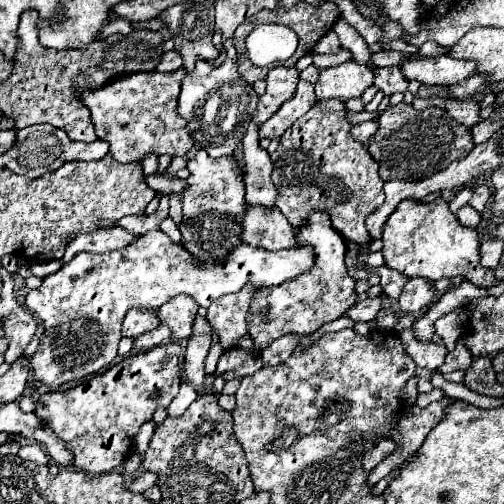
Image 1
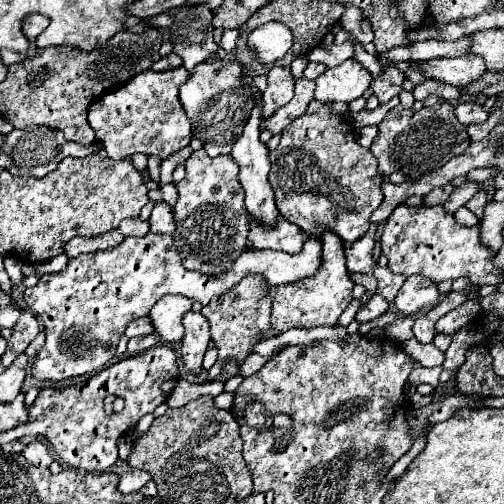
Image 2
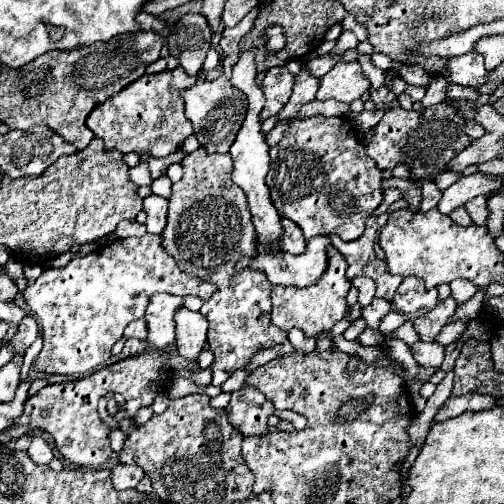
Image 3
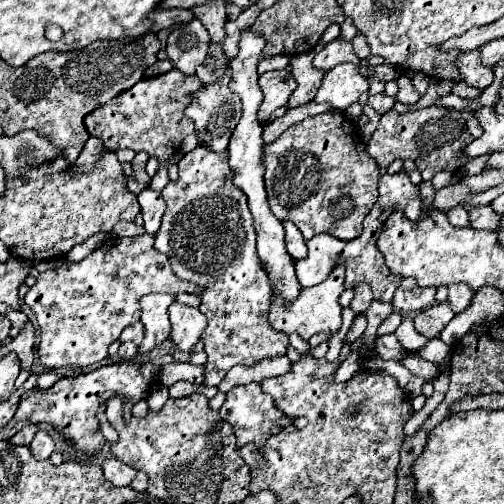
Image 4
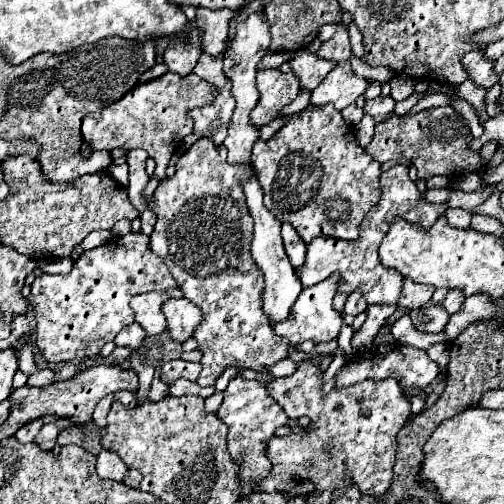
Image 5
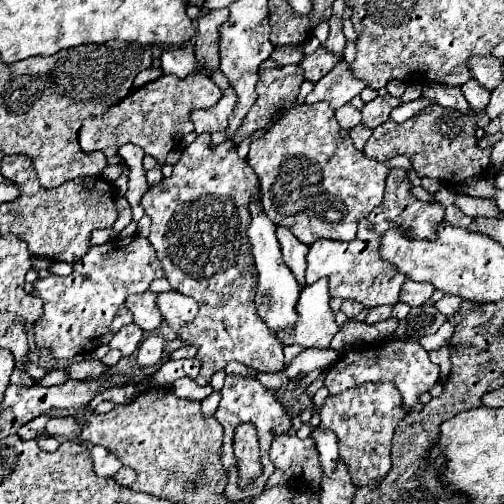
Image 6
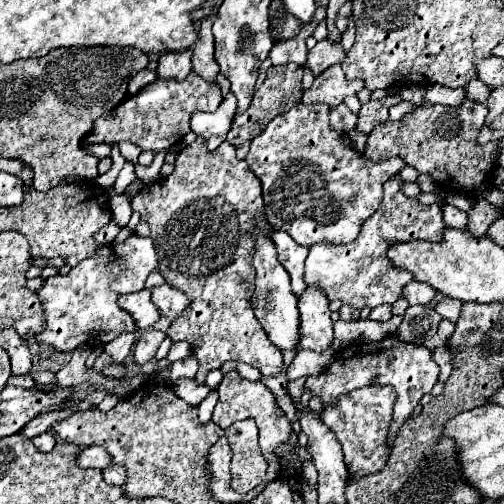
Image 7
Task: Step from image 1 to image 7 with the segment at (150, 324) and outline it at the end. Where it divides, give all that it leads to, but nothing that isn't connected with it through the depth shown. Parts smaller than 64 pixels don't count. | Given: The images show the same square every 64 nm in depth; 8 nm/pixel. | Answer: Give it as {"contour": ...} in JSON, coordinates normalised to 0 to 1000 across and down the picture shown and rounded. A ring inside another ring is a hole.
{"contour":[[[242,659],[206,687],[206,698],[226,710],[226,722],[242,722],[246,710],[258,702],[262,687],[270,683],[270,675],[274,675],[274,659]]]}

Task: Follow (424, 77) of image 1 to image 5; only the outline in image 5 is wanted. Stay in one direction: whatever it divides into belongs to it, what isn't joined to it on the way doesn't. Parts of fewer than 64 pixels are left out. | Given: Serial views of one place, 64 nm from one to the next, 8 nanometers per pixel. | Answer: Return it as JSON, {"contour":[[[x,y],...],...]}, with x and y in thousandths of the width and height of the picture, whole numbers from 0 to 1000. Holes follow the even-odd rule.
{"contour":[[[952,99],[929,103],[917,115],[917,131],[929,143],[929,155],[956,175],[972,175],[988,163],[988,147],[980,143],[980,123],[960,119],[960,107]]]}

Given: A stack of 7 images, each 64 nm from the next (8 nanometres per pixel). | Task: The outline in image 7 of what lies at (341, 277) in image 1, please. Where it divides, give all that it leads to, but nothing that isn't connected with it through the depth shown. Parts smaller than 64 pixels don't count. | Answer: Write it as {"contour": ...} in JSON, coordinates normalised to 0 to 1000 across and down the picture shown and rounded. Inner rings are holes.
{"contour":[[[611,567],[595,583],[595,690],[615,690],[623,698],[643,698],[659,687],[663,655],[655,635],[651,591],[631,567]]]}

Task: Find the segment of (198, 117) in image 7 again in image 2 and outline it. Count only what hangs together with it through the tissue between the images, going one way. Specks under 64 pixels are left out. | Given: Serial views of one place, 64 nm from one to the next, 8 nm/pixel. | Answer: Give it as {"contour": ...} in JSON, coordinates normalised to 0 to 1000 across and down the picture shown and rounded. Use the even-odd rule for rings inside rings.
{"contour":[[[472,119],[437,123],[421,135],[393,135],[373,151],[365,167],[357,167],[357,202],[365,206],[365,222],[381,242],[385,270],[401,282],[405,298],[417,310],[456,306],[460,286],[476,274],[484,246],[504,214],[504,190],[496,171],[488,171],[476,155]]]}

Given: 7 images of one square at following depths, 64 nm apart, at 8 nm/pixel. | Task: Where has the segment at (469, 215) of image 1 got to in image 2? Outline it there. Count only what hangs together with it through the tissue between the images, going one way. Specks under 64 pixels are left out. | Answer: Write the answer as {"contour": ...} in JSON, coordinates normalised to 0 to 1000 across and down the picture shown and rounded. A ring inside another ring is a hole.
{"contour":[[[917,409],[917,413],[909,413],[905,417],[905,425],[901,425],[901,433],[917,444],[917,448],[944,448],[952,437],[925,413],[925,409]]]}

